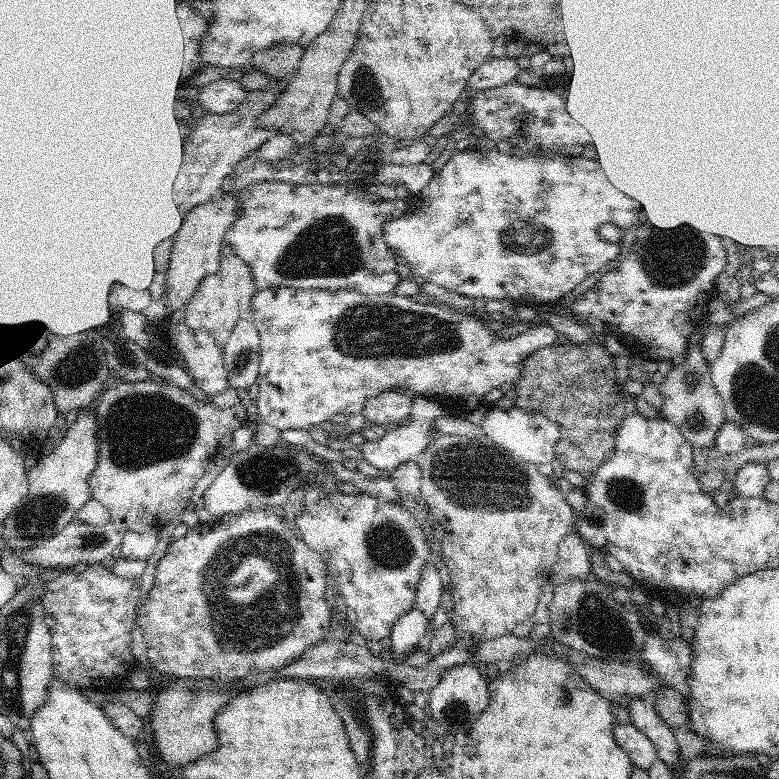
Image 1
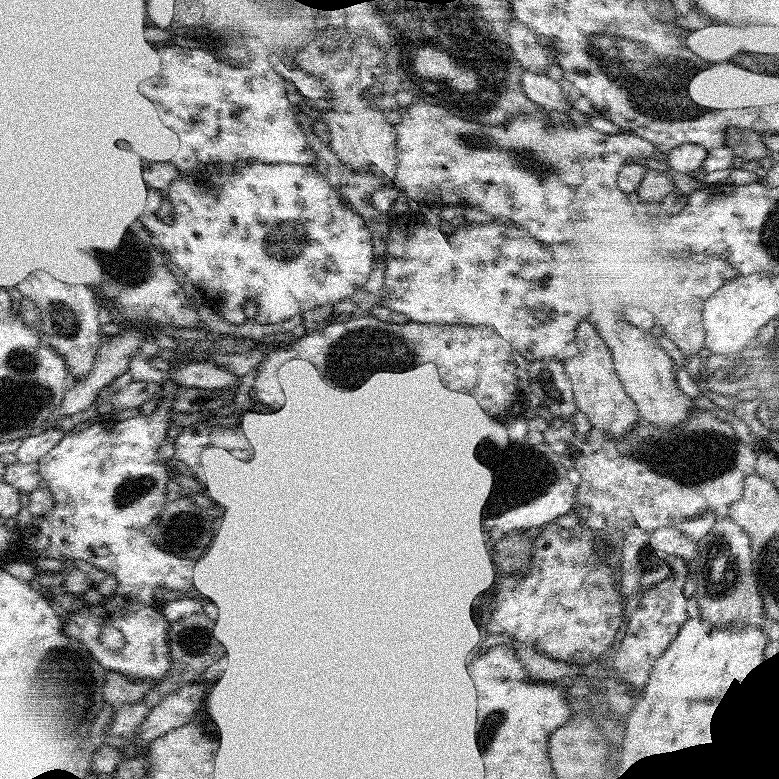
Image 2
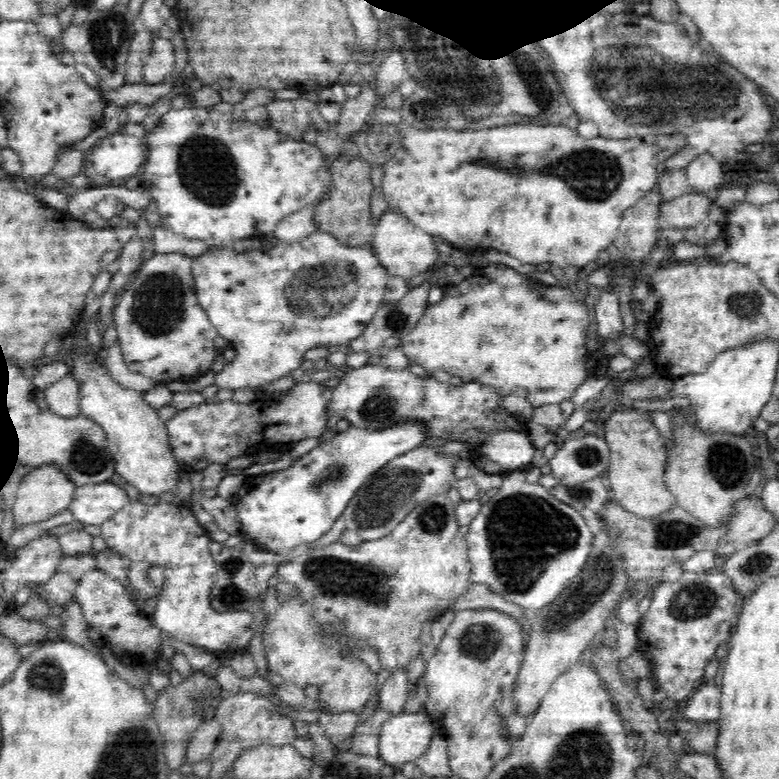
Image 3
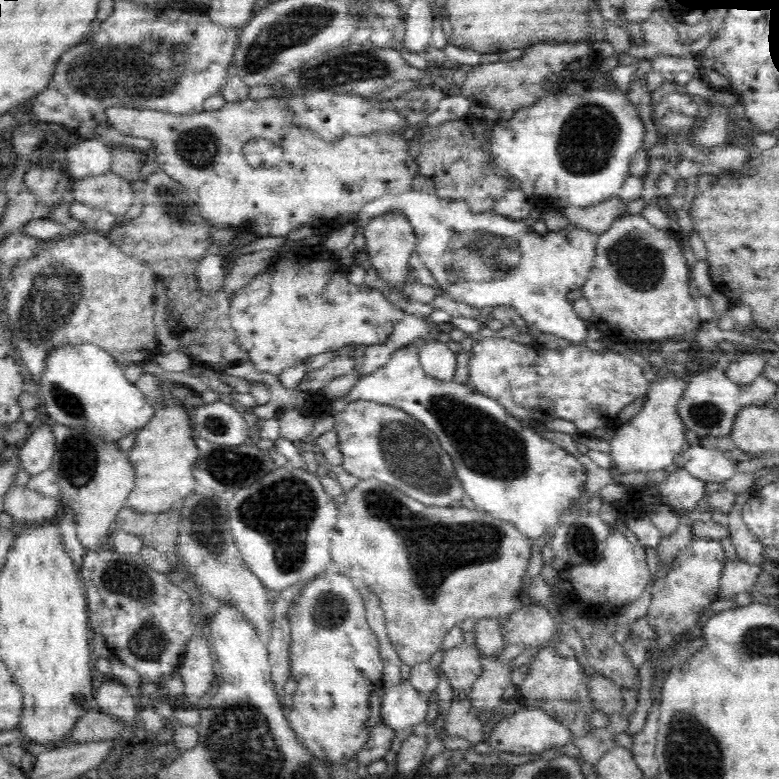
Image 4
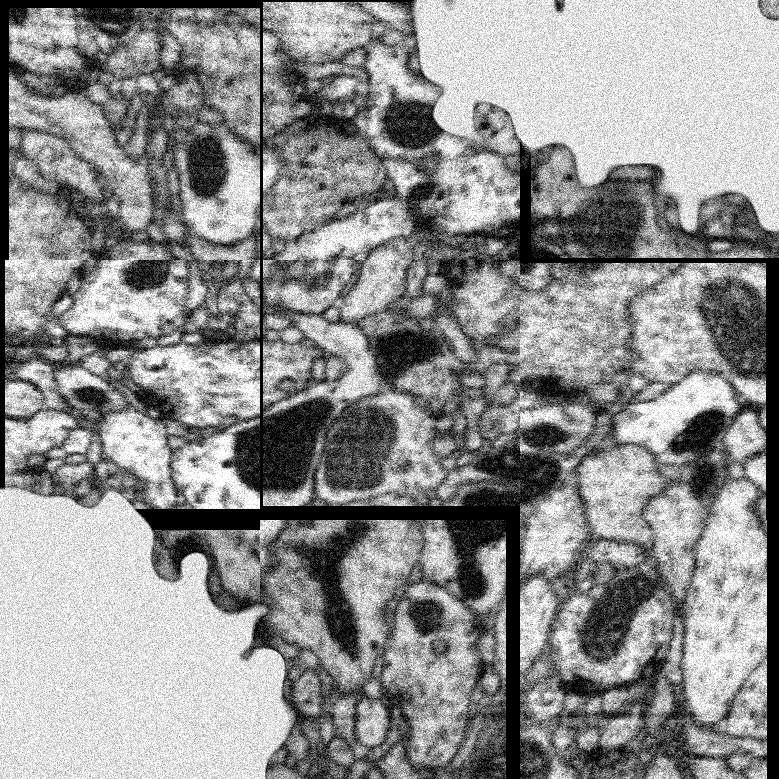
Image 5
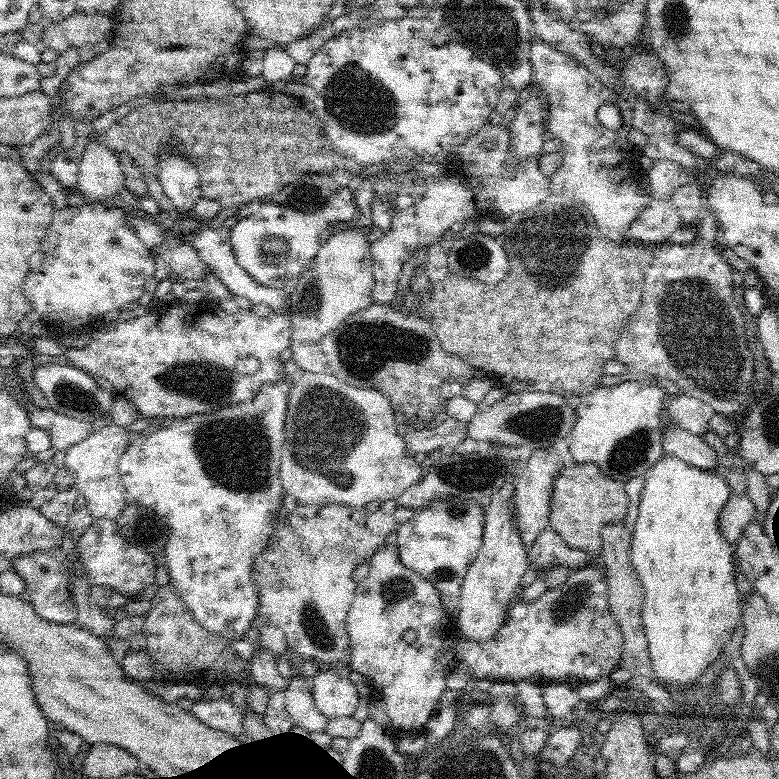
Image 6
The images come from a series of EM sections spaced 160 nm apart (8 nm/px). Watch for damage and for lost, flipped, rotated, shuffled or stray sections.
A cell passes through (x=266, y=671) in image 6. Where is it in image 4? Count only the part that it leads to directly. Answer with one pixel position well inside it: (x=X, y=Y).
(x=462, y=666)

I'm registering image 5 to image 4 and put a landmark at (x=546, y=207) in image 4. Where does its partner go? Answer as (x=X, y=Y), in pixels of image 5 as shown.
(x=240, y=233)

